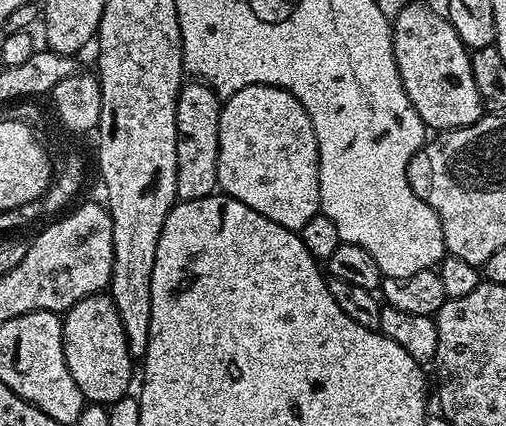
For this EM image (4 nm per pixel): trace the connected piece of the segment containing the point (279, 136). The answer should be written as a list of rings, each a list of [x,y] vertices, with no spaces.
[[[250,85],[241,91],[237,91],[232,97],[226,98],[222,102],[219,111],[219,166],[217,167],[217,179],[219,180],[218,188],[226,196],[245,203],[245,207],[253,207],[253,211],[257,211],[257,215],[265,215],[265,219],[273,219],[273,223],[281,223],[281,227],[286,229],[296,231],[303,229],[305,223],[309,223],[309,219],[313,219],[321,212],[319,208],[319,144],[315,138],[313,123],[305,111],[305,107],[301,107],[301,103],[289,90],[278,89],[272,85]]]

